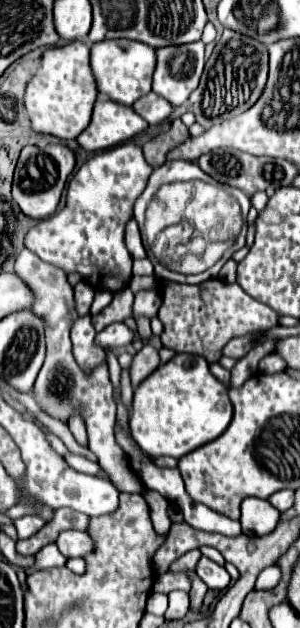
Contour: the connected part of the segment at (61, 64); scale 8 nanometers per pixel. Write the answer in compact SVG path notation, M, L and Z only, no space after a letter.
M72 41L62 47L50 47L42 53L40 67L36 75L30 79L24 95L26 115L36 133L46 133L62 141L70 141L76 139L86 129L92 117L94 101L98 97L88 57L90 47L80 41Z

